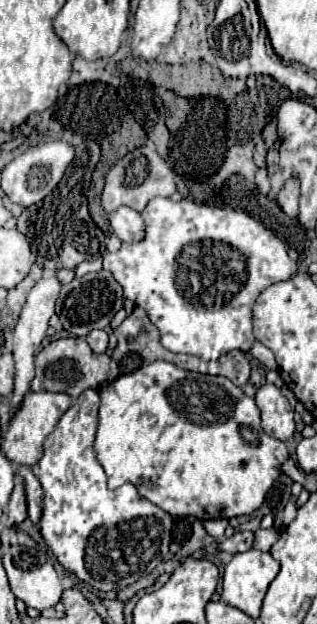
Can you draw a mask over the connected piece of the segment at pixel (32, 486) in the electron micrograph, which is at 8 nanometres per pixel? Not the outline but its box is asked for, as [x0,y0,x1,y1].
[17,467,41,525]

